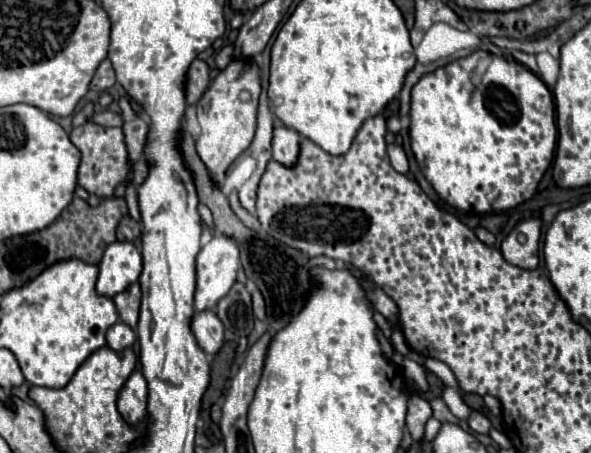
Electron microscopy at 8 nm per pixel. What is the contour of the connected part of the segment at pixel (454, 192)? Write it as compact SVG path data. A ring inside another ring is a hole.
M475 51L421 77L411 91L409 127L411 149L433 189L451 207L477 215L507 211L531 199L553 161L557 145L555 105L549 87L525 65L497 55L491 57L487 69L475 79L479 61L485 57L485 51Z

